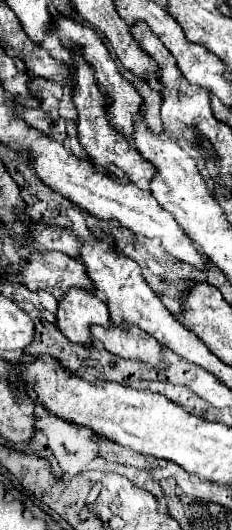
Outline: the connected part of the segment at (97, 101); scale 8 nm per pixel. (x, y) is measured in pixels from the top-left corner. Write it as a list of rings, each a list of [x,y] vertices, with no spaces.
[[[77,47],[71,51],[73,57],[73,77],[75,77],[75,87],[73,87],[73,105],[77,109],[77,139],[83,145],[83,149],[89,153],[91,161],[95,163],[95,167],[101,167],[109,173],[115,173],[119,179],[123,181],[143,181],[143,179],[151,179],[153,177],[153,165],[149,165],[149,161],[145,161],[131,145],[131,141],[121,135],[113,123],[109,121],[107,115],[107,97],[101,93],[97,79],[95,79],[95,69],[83,59],[81,53],[77,53]]]

